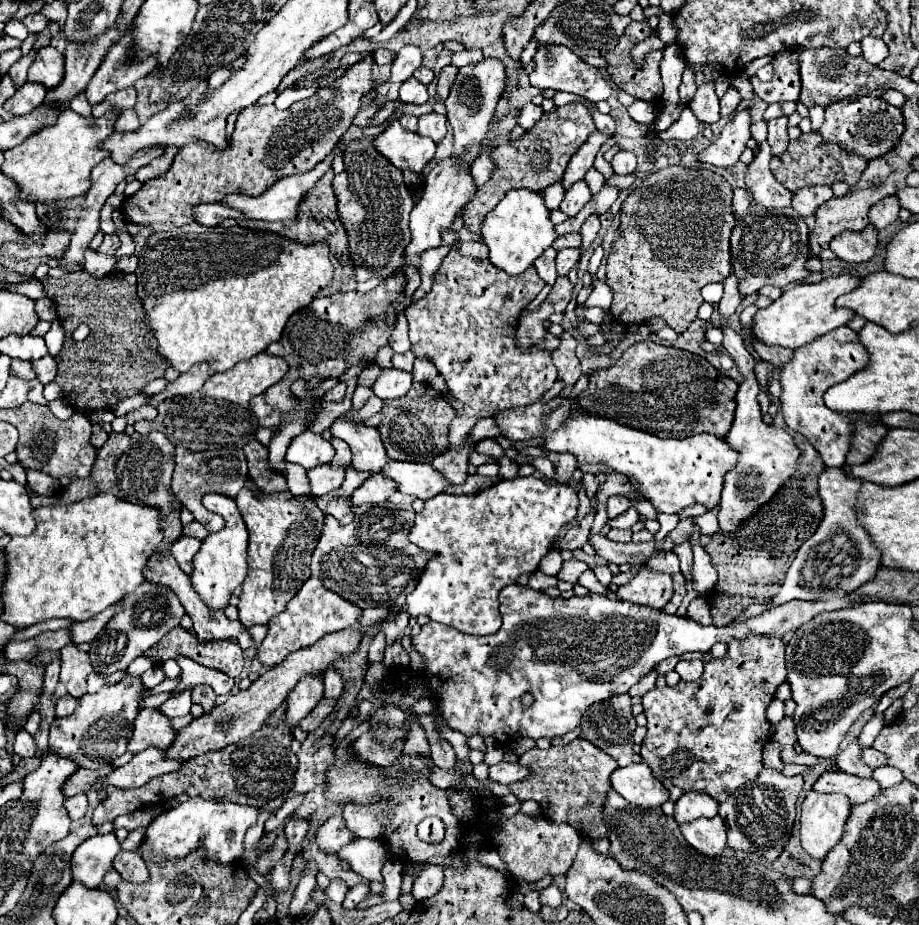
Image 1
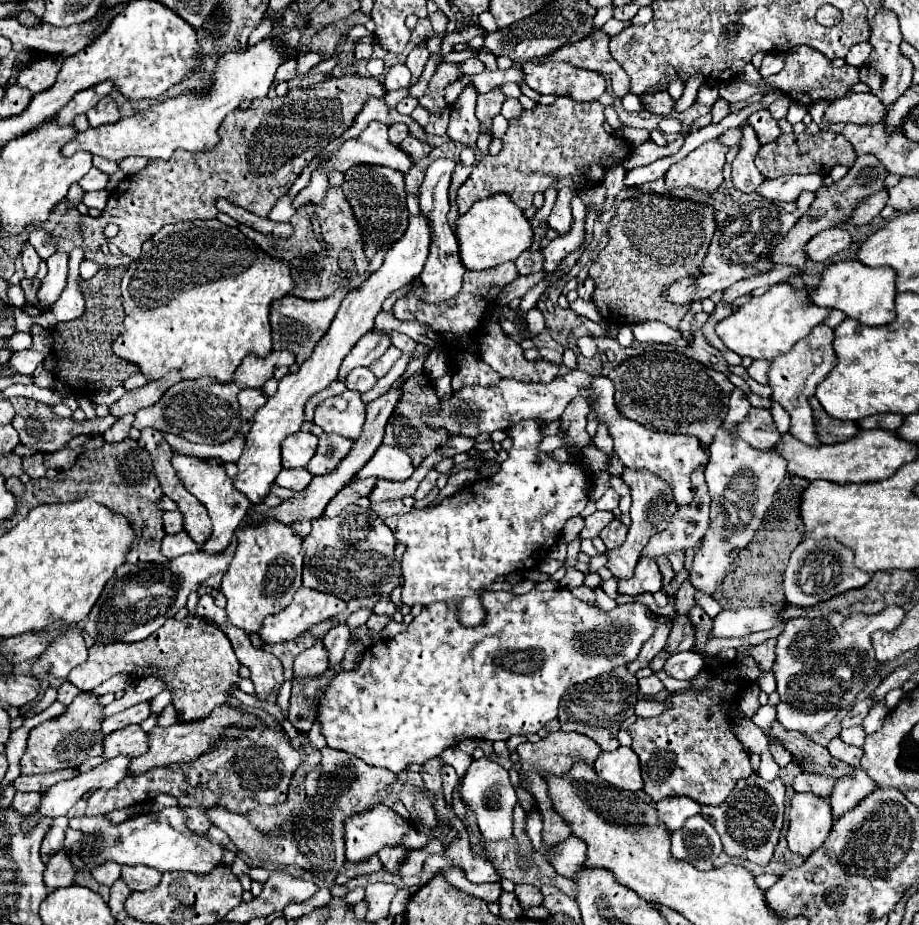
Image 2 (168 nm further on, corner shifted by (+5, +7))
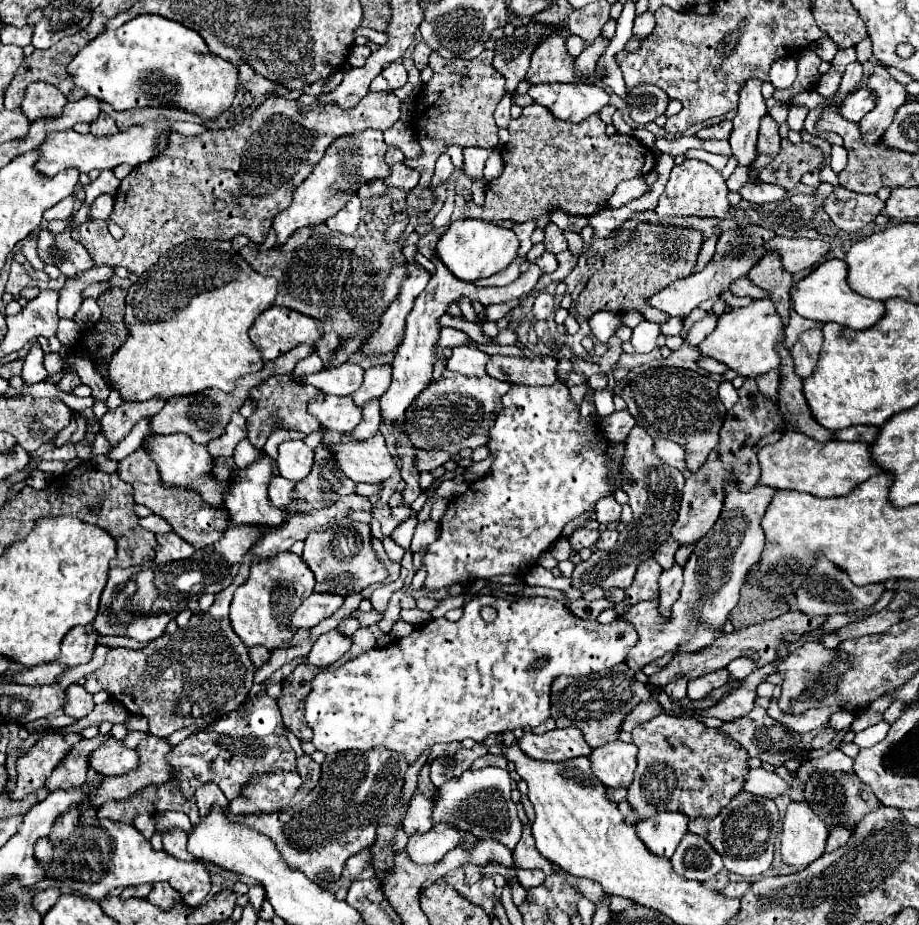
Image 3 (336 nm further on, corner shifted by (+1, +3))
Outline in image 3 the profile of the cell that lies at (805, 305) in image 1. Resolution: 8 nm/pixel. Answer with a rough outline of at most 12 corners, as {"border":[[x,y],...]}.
{"border":[[773,301],[725,311],[703,355],[743,377],[779,367]]}

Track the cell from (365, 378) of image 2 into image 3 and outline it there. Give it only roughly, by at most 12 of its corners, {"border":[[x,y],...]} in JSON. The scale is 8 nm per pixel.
{"border":[[345,363],[307,375],[327,395],[345,397],[361,387],[365,371]]}

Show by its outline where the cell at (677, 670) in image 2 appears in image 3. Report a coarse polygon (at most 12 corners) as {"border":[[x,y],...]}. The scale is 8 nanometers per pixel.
{"border":[[677,675],[665,685],[665,693],[673,699],[687,695],[687,677]]}

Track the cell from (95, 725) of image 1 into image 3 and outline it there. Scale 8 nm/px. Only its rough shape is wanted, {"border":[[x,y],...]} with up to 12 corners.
{"border":[[79,733],[45,735],[17,759],[21,799],[45,787],[53,769],[81,741]]}

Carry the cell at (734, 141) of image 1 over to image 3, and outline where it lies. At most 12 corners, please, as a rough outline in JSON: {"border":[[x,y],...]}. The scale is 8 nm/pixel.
{"border":[[697,159],[675,165],[655,211],[729,215],[721,171]]}

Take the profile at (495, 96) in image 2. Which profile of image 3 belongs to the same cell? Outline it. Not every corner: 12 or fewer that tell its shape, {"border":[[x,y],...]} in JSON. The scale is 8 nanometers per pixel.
{"border":[[493,51],[473,61],[429,57],[431,81],[411,127],[423,155],[407,211],[429,211],[447,145],[499,145],[505,78]]}

